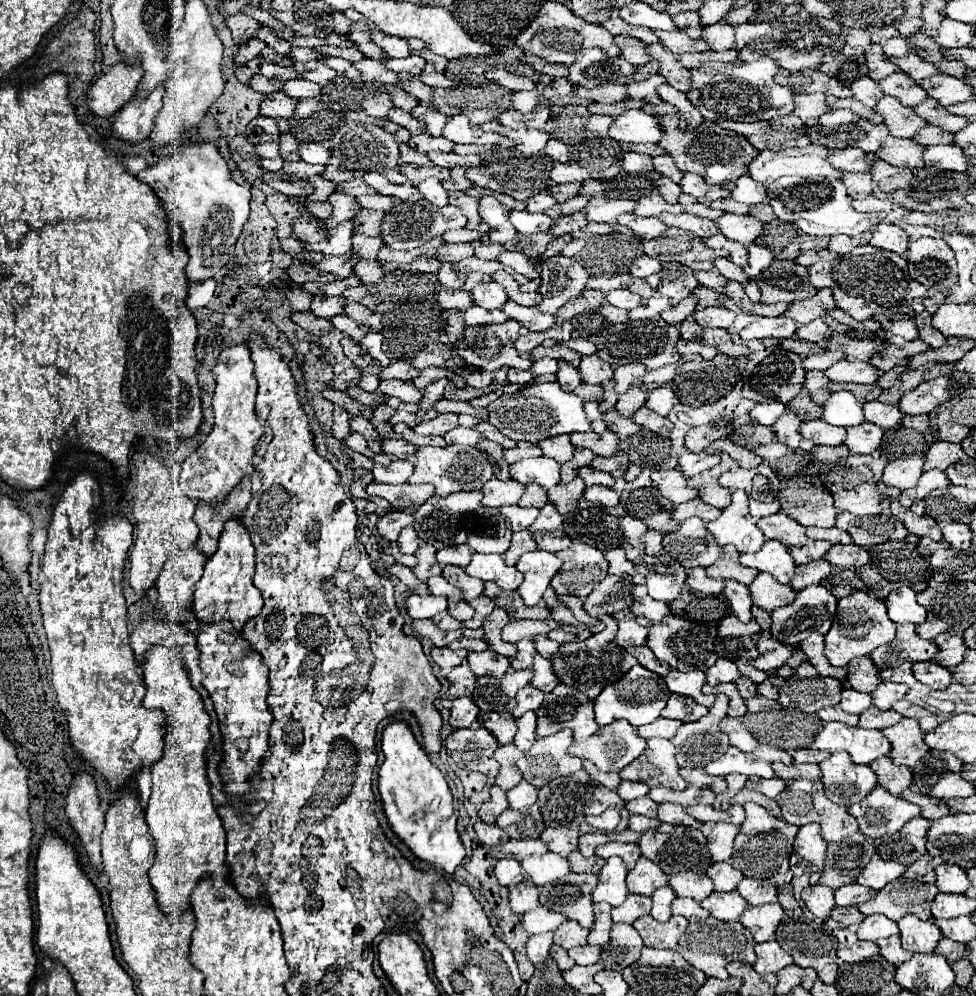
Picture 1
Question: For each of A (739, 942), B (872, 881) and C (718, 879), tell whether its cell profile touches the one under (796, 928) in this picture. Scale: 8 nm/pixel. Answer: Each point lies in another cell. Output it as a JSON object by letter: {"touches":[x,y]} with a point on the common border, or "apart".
{"A":"apart","B":"apart","C":"apart"}

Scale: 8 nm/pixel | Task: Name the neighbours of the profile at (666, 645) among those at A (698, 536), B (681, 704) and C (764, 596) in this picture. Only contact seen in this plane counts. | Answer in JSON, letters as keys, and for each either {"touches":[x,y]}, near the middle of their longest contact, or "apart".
{"A":"apart","B":"apart","C":"apart"}

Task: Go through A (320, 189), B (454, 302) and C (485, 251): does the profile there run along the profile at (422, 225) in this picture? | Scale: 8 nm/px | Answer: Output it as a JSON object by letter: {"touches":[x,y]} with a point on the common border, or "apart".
{"A":"apart","B":"apart","C":"apart"}

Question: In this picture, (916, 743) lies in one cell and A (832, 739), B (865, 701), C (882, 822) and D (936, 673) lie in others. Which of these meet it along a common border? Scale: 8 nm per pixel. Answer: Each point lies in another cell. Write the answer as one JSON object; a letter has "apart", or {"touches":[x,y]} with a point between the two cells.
{"A":{"touches":[886,739]},"B":"apart","C":"apart","D":"apart"}

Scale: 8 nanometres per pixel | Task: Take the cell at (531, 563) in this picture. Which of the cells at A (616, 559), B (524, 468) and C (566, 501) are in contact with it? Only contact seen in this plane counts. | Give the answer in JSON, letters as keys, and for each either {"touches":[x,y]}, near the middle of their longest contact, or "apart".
{"A":"apart","B":"apart","C":"apart"}

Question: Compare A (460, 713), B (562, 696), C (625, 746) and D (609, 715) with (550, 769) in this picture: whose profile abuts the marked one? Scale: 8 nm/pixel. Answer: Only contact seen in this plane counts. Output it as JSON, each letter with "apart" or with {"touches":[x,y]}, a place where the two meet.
{"A":"apart","B":{"touches":[559,731]},"C":{"touches":[573,755]},"D":"apart"}

